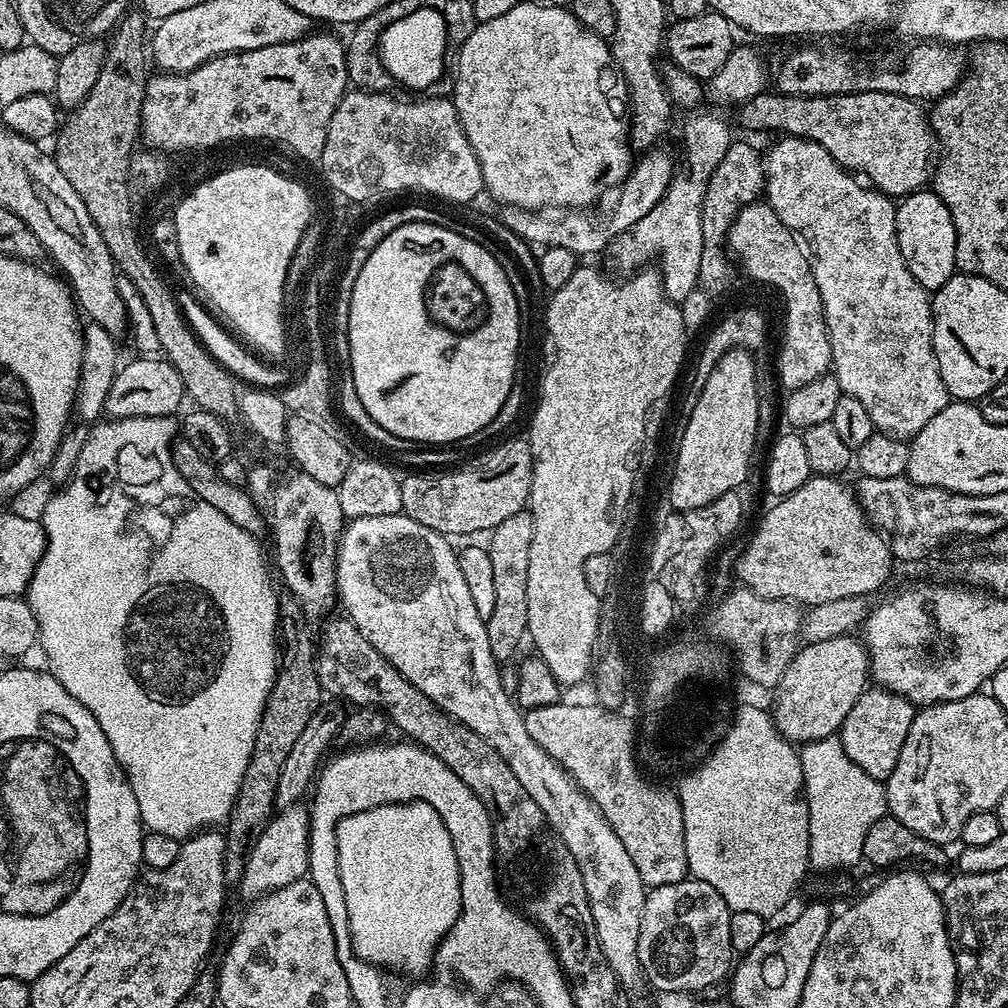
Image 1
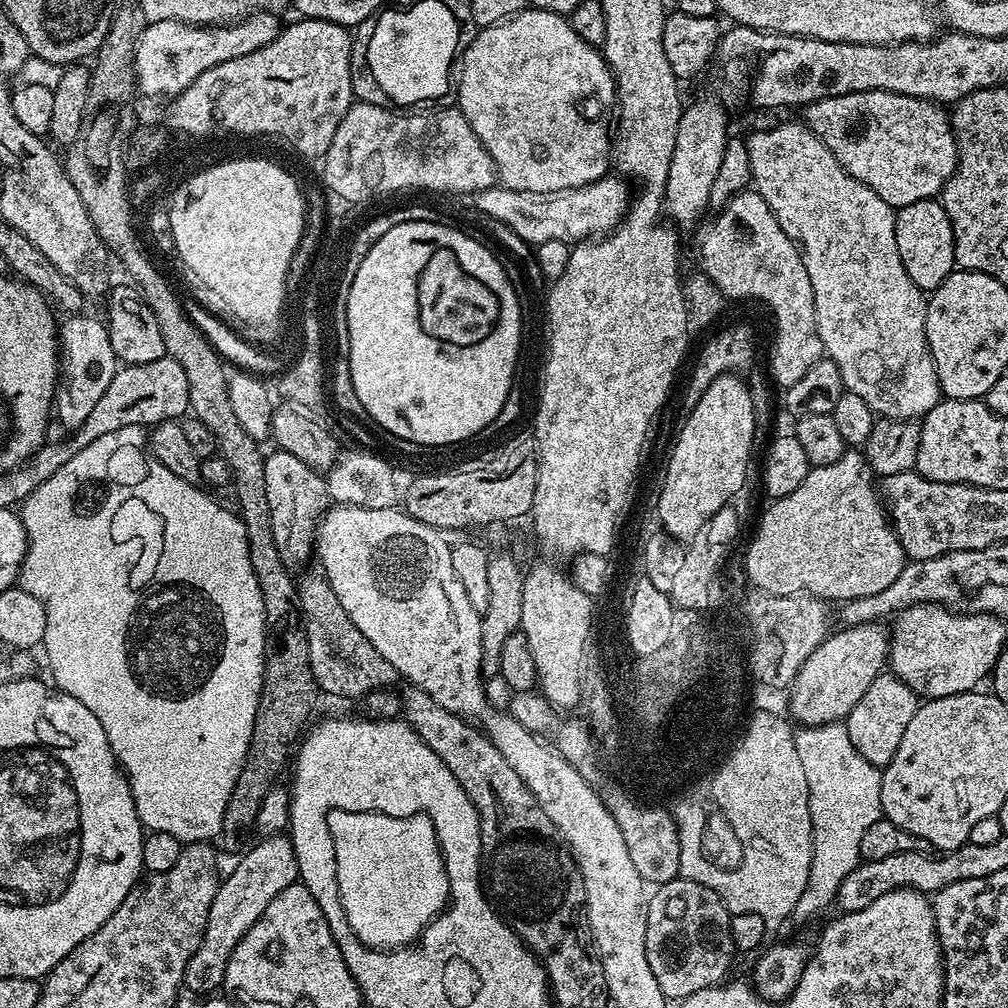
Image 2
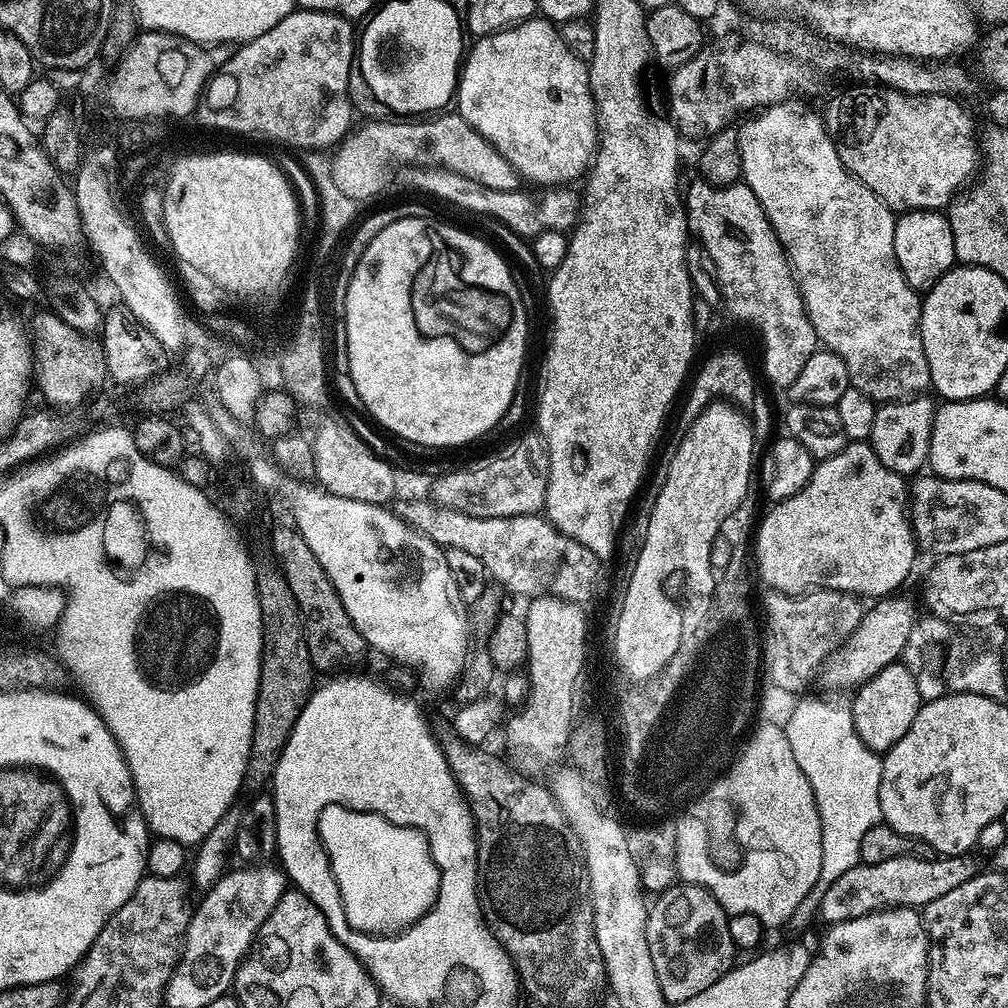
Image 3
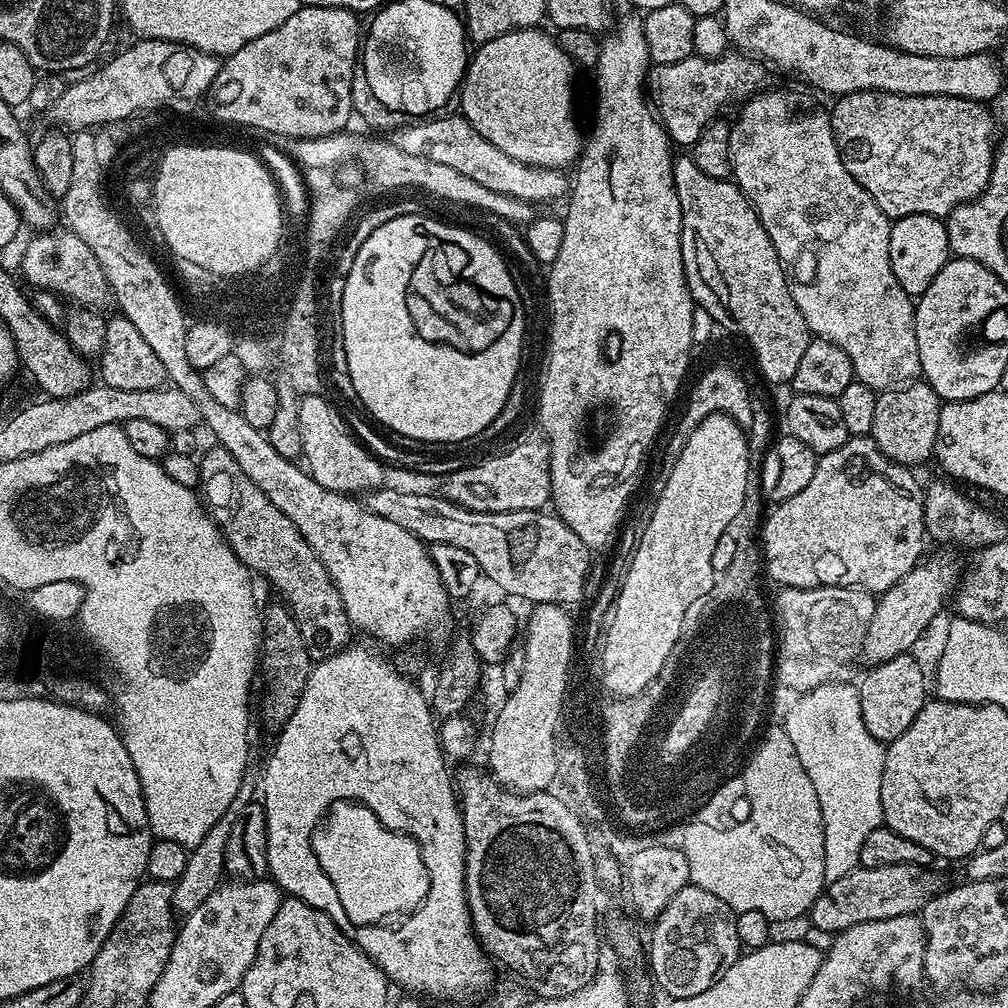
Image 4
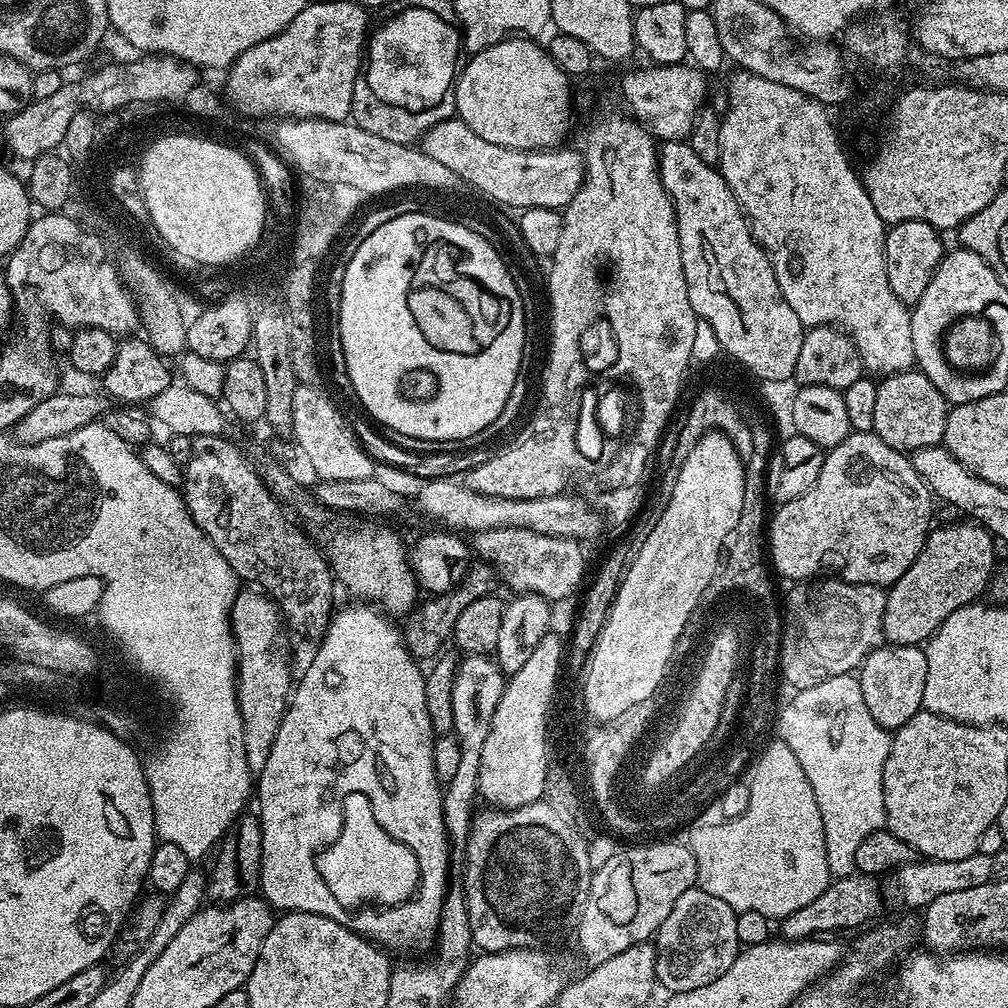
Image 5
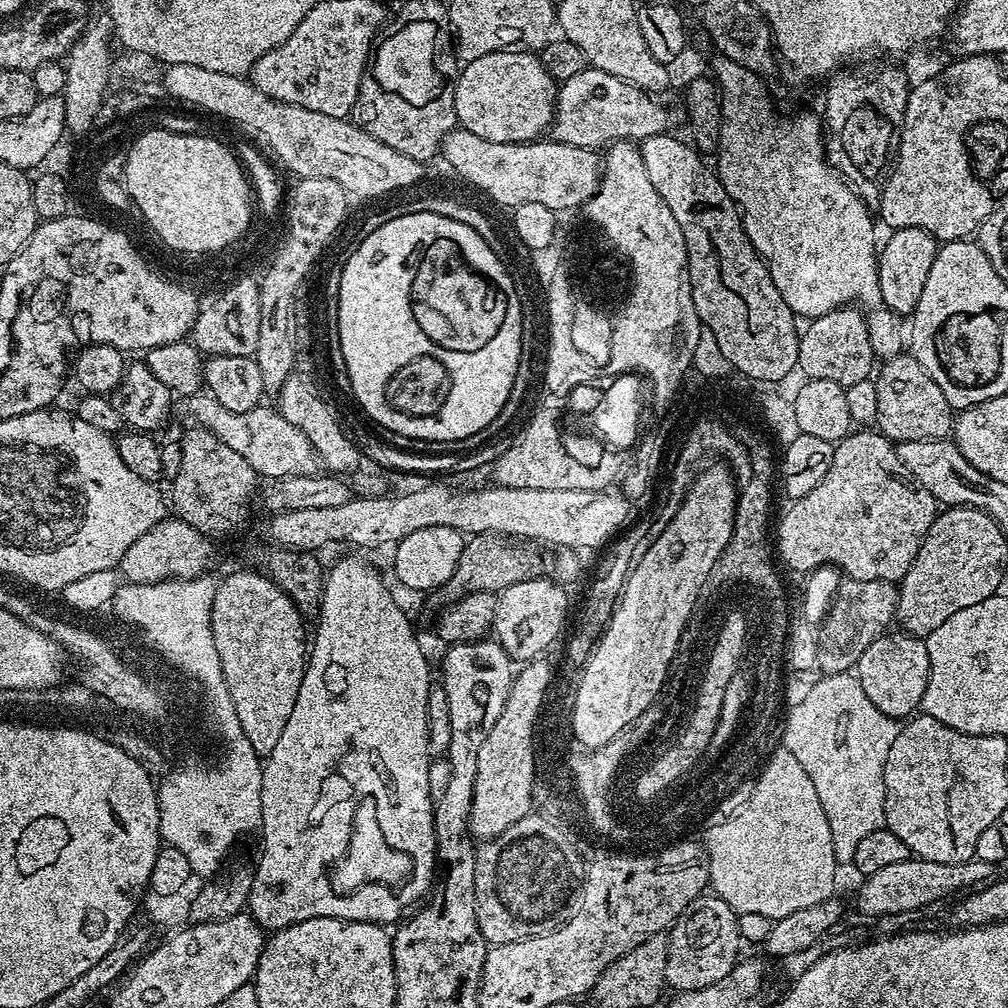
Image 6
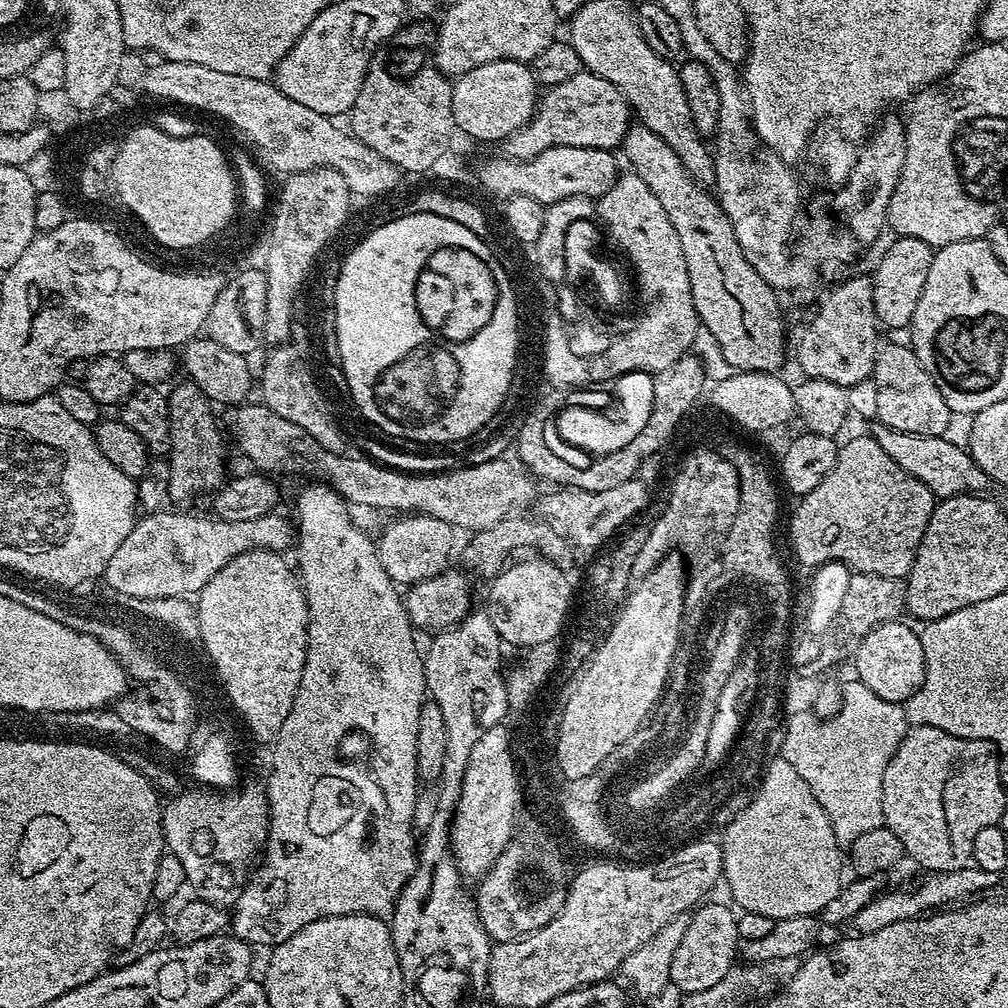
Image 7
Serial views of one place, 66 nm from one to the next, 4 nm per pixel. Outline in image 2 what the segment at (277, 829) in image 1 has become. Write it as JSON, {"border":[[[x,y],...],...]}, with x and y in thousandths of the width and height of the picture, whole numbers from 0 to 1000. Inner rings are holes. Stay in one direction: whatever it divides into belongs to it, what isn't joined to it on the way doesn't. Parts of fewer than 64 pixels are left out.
{"border":[[[275,827],[255,832],[255,834],[255,837],[235,855],[234,862],[227,869],[221,870],[218,882],[214,885],[212,895],[208,899],[208,907],[200,935],[194,945],[188,950],[183,963],[182,979],[186,983],[188,980],[190,984],[213,985],[210,983],[221,977],[224,958],[228,954],[228,946],[232,942],[232,938],[236,938],[236,935],[242,930],[244,923],[248,923],[248,919],[252,919],[252,915],[256,915],[260,903],[264,903],[264,899],[268,899],[268,895],[272,895],[272,891],[276,887],[280,887],[280,883],[284,883],[284,879],[295,876],[294,852],[292,851],[289,832],[285,828]]]}

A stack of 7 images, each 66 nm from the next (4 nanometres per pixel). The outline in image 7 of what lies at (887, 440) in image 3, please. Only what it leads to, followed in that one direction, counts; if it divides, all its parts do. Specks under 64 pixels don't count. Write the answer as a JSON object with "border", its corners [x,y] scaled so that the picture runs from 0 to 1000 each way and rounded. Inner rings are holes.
{"border":[[[900,340],[885,341],[874,344],[869,350],[869,362],[865,368],[863,376],[867,383],[871,383],[871,411],[869,417],[887,427],[895,427],[899,431],[923,431],[924,433],[938,432],[946,417],[946,411],[942,403],[938,403],[938,395],[935,395],[935,387],[923,375],[919,363],[911,359],[911,351]]]}

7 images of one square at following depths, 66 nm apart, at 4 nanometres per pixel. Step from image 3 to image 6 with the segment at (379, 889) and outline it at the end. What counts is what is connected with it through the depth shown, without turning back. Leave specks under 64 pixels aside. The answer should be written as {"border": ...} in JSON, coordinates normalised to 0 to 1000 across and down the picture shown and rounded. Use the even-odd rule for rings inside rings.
{"border":[[[358,791],[349,813],[348,831],[344,843],[330,858],[326,866],[329,881],[337,888],[344,888],[349,884],[356,884],[356,881],[361,877],[393,879],[406,868],[406,865],[407,854],[404,847],[391,843],[383,835],[383,831],[379,827],[379,819],[375,819],[375,808],[373,807],[371,792]]]}

